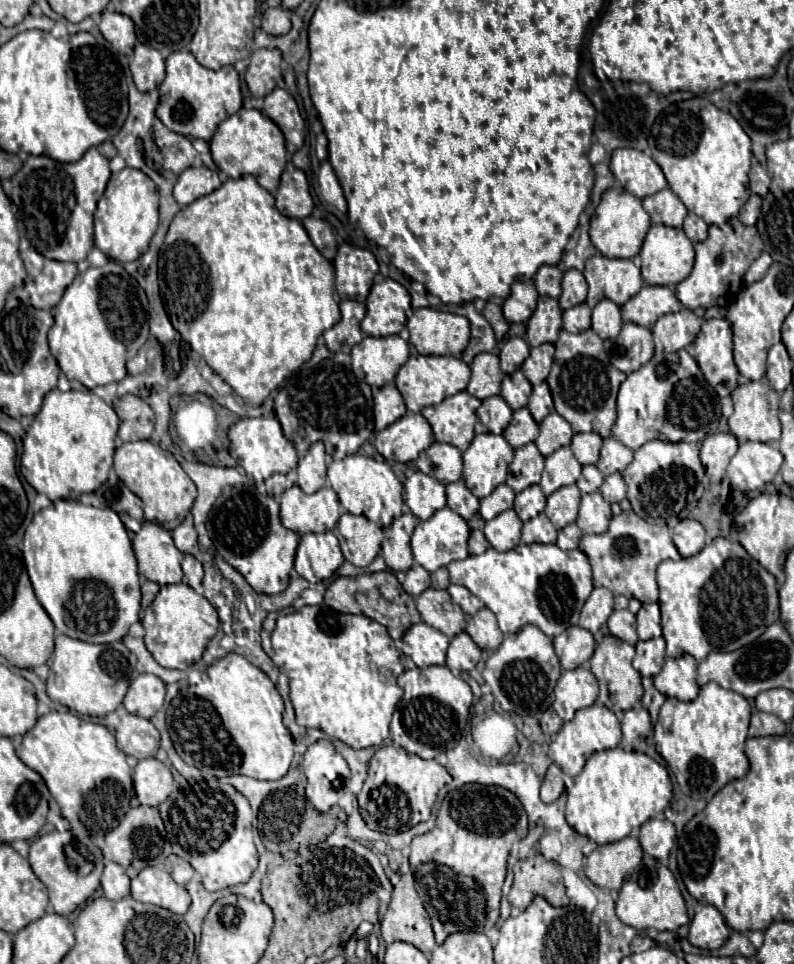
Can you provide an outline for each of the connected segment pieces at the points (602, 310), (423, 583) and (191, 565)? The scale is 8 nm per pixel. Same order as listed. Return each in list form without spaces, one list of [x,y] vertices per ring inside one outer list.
[[[601,300],[593,308],[593,326],[591,326],[591,330],[597,332],[597,336],[601,336],[603,340],[617,336],[621,326],[623,326],[621,310],[611,300]]]
[[[419,564],[411,566],[407,570],[407,578],[403,582],[403,590],[407,594],[411,594],[411,596],[419,596],[427,588],[429,588],[429,572]]]
[[[185,554],[181,566],[183,566],[185,582],[187,582],[193,590],[197,590],[197,592],[201,594],[201,592],[203,592],[203,586],[201,586],[201,580],[203,580],[203,566],[201,566],[201,562],[199,562],[197,558]]]

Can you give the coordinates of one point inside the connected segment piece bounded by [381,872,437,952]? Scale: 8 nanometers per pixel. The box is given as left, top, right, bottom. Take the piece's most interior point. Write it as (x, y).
(405, 919)

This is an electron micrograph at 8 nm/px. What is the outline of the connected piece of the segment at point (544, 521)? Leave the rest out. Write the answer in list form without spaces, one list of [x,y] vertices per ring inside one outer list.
[[[541,512],[541,516],[535,516],[533,520],[523,524],[523,544],[533,544],[533,542],[543,542],[543,544],[553,544],[557,540],[557,530],[549,522],[549,518]]]

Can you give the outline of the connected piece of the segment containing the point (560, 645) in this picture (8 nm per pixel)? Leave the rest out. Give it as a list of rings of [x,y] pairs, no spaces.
[[[573,626],[573,628],[567,628],[565,632],[561,632],[559,636],[555,636],[553,646],[559,656],[561,666],[565,670],[573,670],[591,658],[593,650],[595,650],[595,640],[589,630]]]

